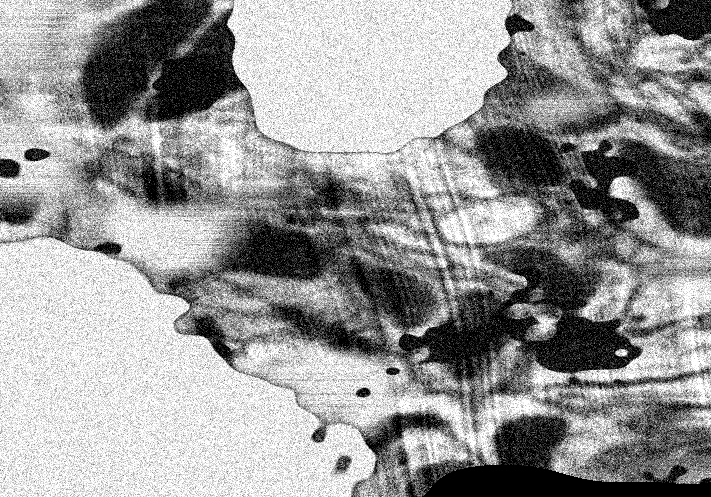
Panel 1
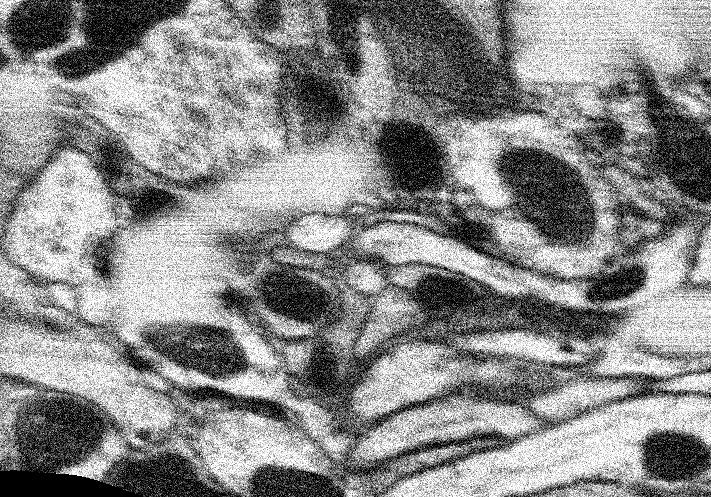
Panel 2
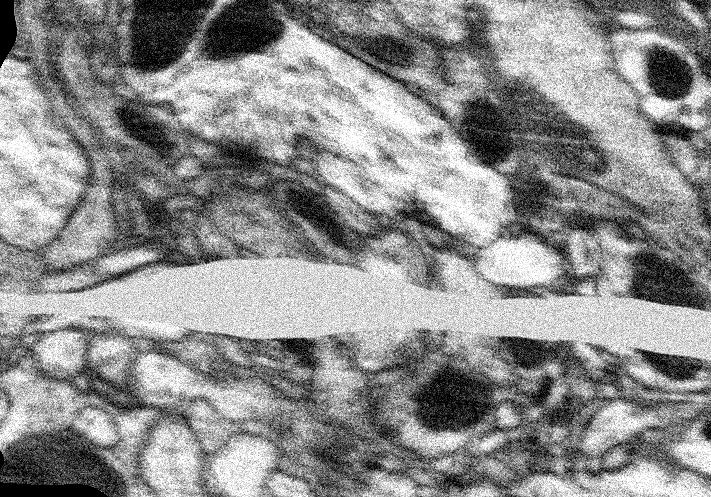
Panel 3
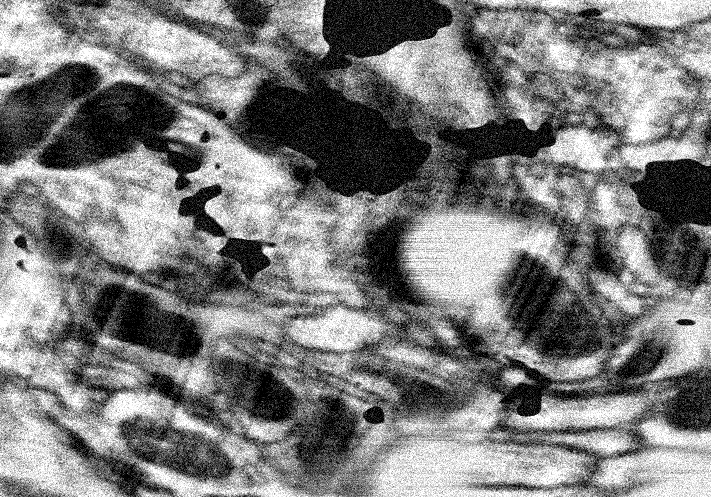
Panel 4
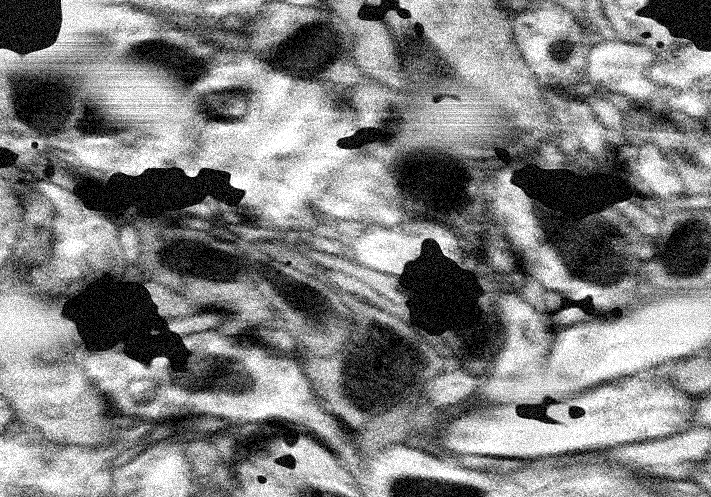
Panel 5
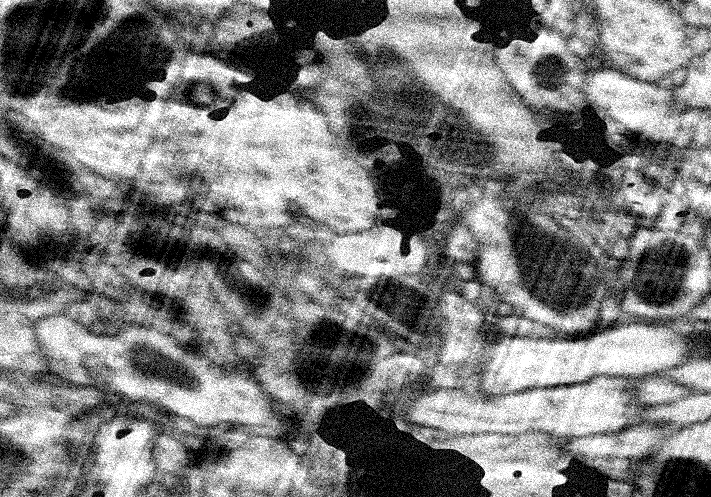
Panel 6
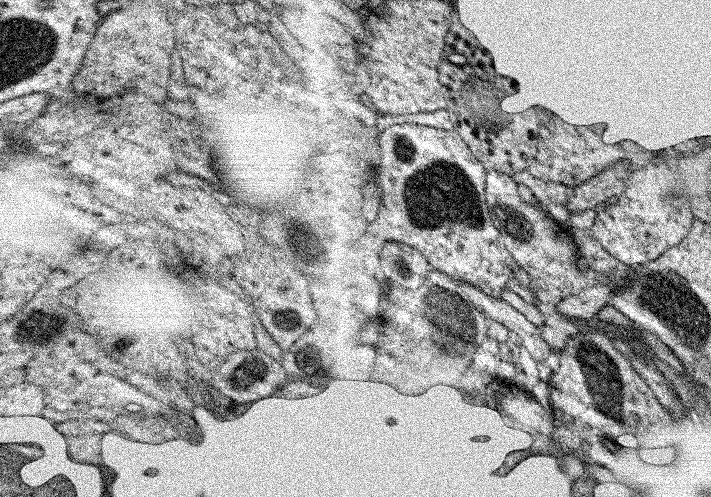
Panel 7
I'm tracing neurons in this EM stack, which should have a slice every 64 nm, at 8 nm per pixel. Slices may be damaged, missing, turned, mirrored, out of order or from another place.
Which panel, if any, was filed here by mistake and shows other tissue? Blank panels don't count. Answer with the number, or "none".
7

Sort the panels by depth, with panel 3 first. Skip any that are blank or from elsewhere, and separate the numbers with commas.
3, 6, 5, 1, 4, 2

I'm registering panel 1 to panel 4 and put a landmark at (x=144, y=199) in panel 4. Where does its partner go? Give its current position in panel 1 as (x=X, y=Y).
(x=248, y=134)

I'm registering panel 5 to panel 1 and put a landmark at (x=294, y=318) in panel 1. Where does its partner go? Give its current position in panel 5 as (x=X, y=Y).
(x=214, y=314)

